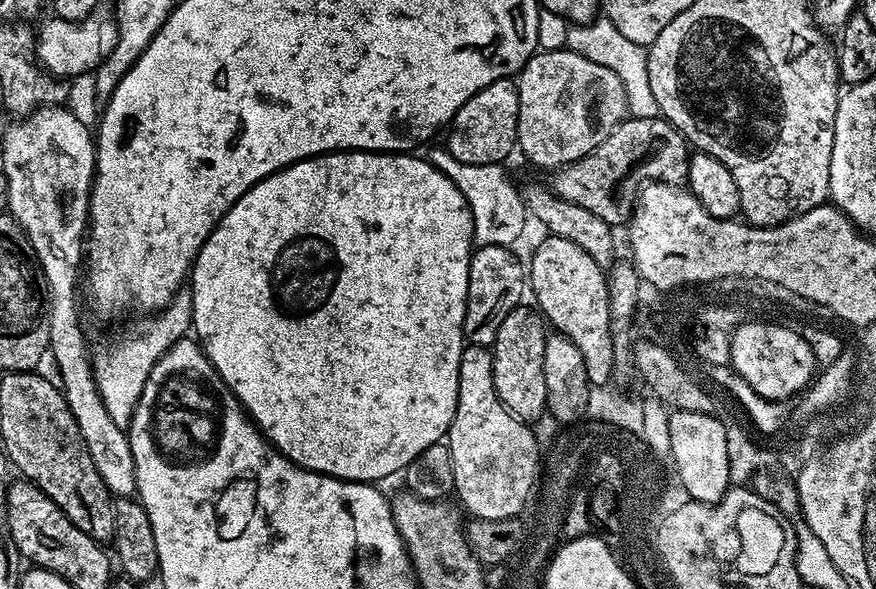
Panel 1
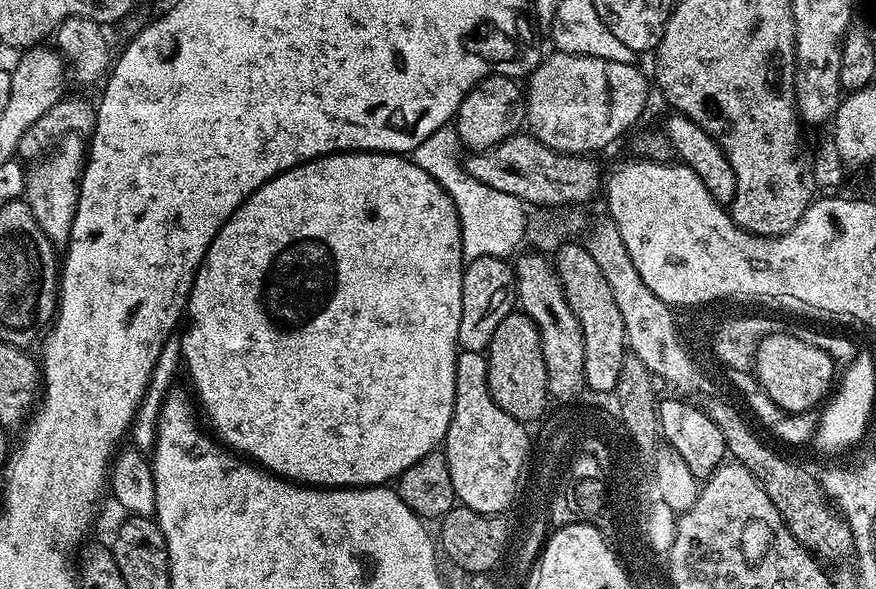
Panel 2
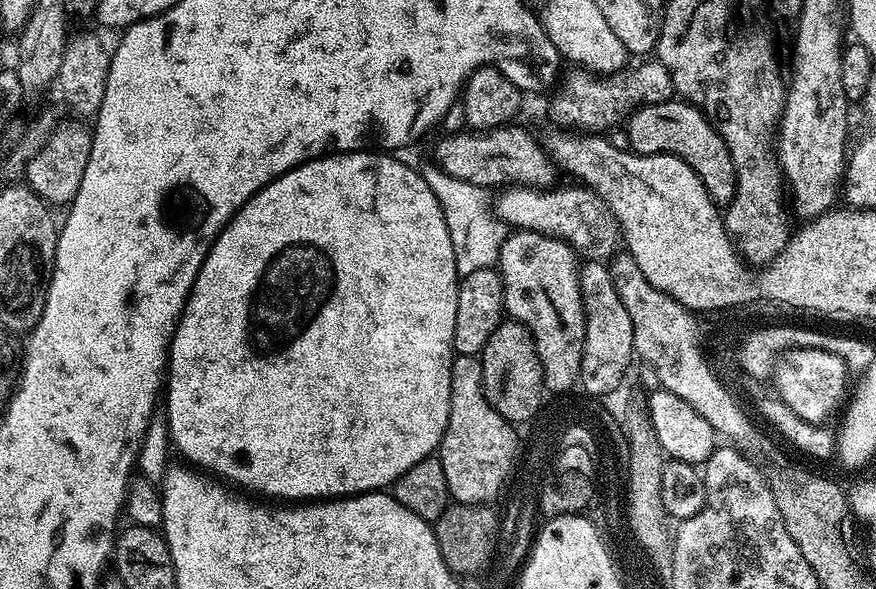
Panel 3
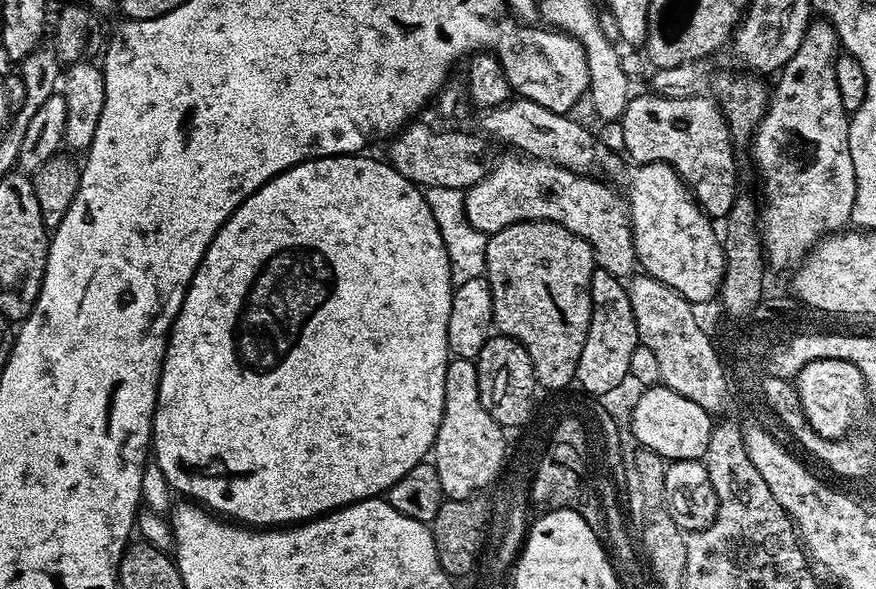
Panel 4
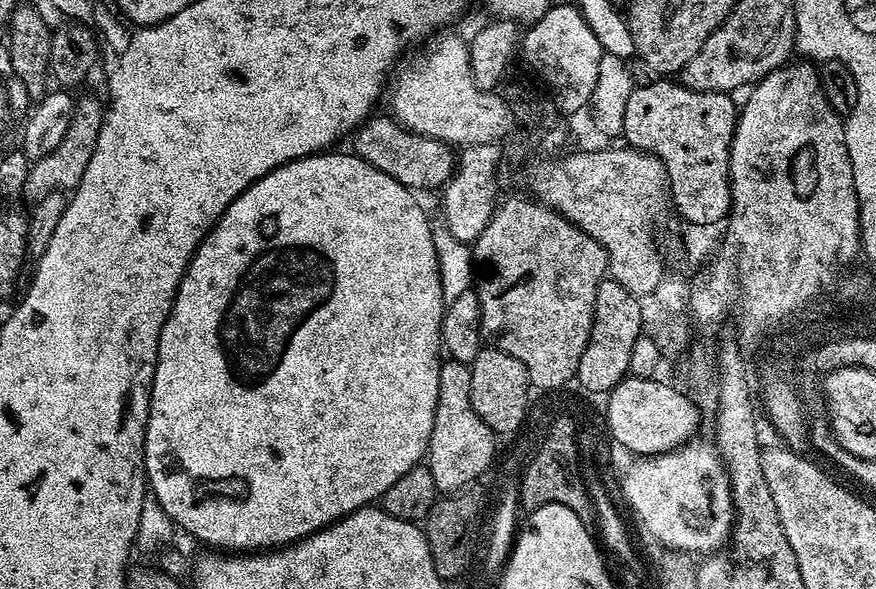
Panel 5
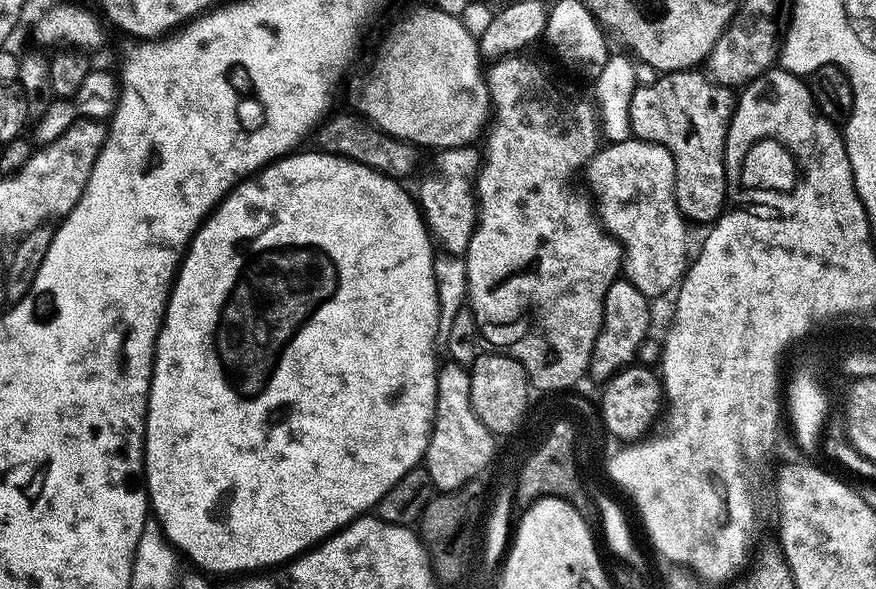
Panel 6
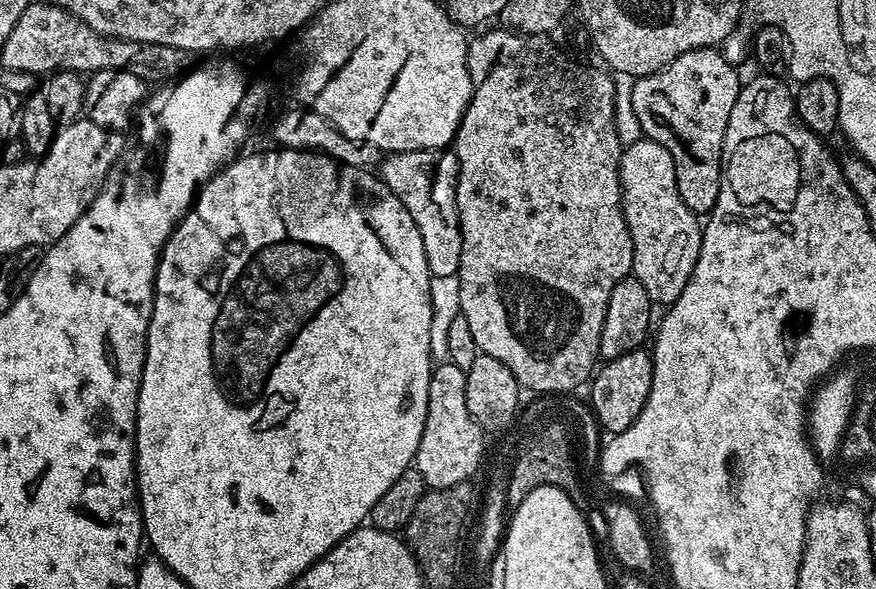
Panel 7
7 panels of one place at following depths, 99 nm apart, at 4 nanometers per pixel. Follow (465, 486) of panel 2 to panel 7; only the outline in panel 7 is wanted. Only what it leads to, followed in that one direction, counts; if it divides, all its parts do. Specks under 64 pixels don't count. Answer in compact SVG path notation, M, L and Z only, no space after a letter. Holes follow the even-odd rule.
M451 362L437 363L432 370L426 426L414 461L414 467L422 474L429 489L462 484L462 478L476 468L476 460L480 460L480 432L476 432L477 428L474 418L470 418L470 410L466 410L465 369Z

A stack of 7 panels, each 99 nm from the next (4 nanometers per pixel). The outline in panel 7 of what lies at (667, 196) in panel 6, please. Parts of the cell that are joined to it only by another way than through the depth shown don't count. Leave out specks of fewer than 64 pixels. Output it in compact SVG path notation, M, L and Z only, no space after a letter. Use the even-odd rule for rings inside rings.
M643 138L627 145L620 158L620 191L624 206L624 217L632 235L632 270L631 275L636 277L642 286L646 286L646 294L652 299L653 305L670 306L682 294L688 284L690 274L700 257L700 238L702 224L697 213L692 212L682 200L676 181L676 163L658 142Z

